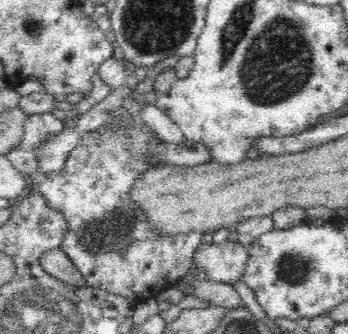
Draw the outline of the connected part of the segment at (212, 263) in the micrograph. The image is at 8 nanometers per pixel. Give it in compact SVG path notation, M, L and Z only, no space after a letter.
M226 240L222 244L203 243L198 247L192 272L194 275L204 269L207 280L233 285L241 280L249 267L249 250L238 241Z

